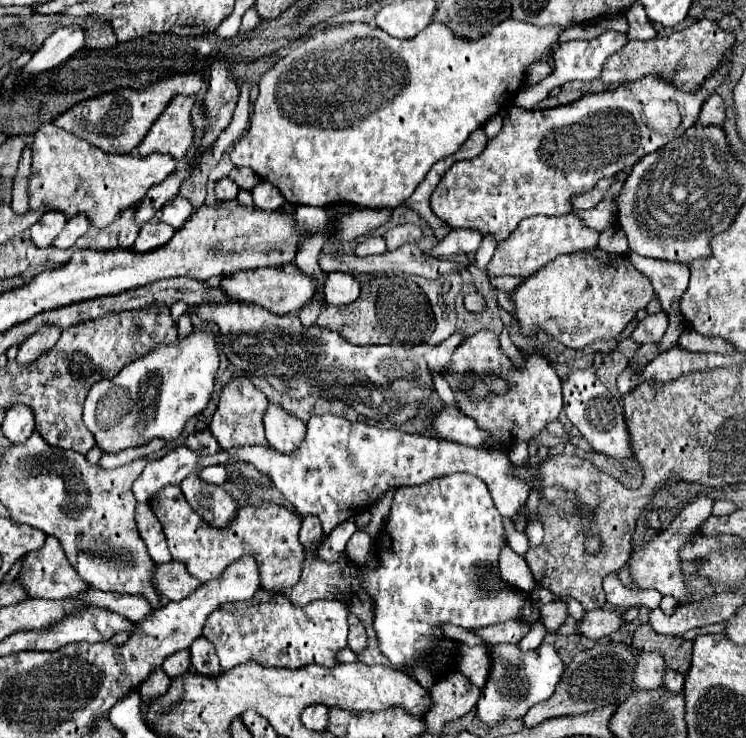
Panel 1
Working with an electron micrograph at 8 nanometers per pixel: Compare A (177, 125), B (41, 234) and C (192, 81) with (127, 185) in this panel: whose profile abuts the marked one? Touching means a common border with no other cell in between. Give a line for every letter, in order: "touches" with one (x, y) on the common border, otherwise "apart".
A: touches (162, 153)
B: touches (59, 211)
C: touches (88, 141)

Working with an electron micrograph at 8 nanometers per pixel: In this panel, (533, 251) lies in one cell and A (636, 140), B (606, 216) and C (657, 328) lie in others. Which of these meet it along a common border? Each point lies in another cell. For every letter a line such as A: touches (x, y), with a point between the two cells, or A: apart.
A: touches (529, 217)
B: touches (586, 224)
C: apart

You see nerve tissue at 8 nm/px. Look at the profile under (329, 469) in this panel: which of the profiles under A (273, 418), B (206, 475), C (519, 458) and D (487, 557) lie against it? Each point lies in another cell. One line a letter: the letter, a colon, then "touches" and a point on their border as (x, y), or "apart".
A: touches (291, 451)
B: touches (211, 465)
C: touches (510, 460)
D: touches (460, 472)

